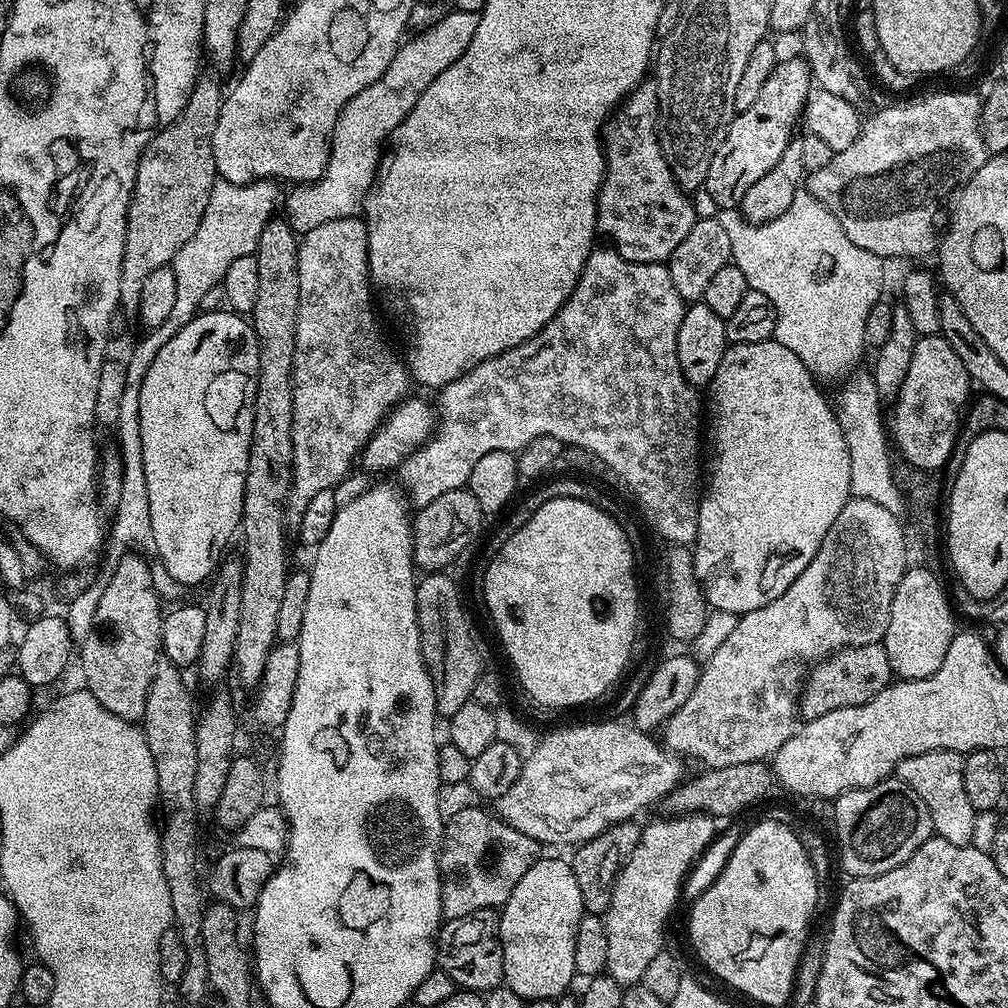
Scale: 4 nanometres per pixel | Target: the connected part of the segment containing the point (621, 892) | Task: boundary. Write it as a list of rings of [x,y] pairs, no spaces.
[[[703,814],[668,816],[663,819],[643,825],[634,854],[626,861],[623,870],[616,875],[612,901],[603,917],[607,943],[606,974],[614,978],[614,982],[625,986],[641,983],[646,974],[646,966],[650,966],[654,954],[658,954],[665,947],[664,923],[671,918],[672,911],[676,908],[676,899],[681,899],[685,877],[718,832],[717,821]]]

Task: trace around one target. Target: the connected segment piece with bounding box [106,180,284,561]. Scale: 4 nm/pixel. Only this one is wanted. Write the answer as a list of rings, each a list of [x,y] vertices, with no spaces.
[[[218,180],[211,188],[210,201],[207,202],[206,210],[203,212],[202,220],[198,224],[198,230],[190,241],[184,243],[178,250],[178,254],[172,259],[170,267],[174,270],[174,279],[177,280],[177,298],[173,303],[173,309],[162,326],[149,329],[143,334],[144,337],[136,344],[132,357],[126,360],[126,390],[122,390],[122,402],[118,409],[118,418],[114,425],[116,431],[115,447],[122,458],[122,491],[118,494],[118,506],[114,509],[113,520],[110,520],[110,535],[107,537],[106,552],[112,555],[113,561],[118,561],[125,556],[129,550],[144,550],[140,548],[149,547],[152,544],[152,527],[150,526],[150,493],[146,491],[146,466],[142,462],[142,426],[138,418],[138,398],[142,390],[142,378],[146,378],[146,370],[158,358],[158,350],[162,350],[171,338],[178,334],[182,326],[190,322],[199,308],[203,305],[206,294],[213,291],[222,281],[226,270],[234,262],[235,258],[251,256],[257,248],[258,238],[265,228],[268,220],[273,216],[278,204],[283,203],[284,190],[277,180],[256,180],[248,184],[230,183],[228,180]]]

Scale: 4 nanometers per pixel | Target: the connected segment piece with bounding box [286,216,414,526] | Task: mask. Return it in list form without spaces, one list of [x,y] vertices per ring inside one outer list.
[[[351,216],[350,218],[334,218],[334,222],[322,222],[322,226],[314,226],[314,230],[303,233],[299,237],[300,249],[298,250],[298,314],[296,315],[296,333],[294,334],[294,366],[292,367],[292,397],[294,398],[294,418],[292,419],[292,485],[288,491],[288,498],[286,501],[286,520],[289,525],[295,526],[299,524],[302,518],[302,510],[306,510],[306,505],[310,503],[310,498],[314,498],[314,494],[318,494],[327,488],[335,489],[336,483],[351,470],[352,464],[354,468],[354,461],[359,457],[360,453],[368,445],[368,439],[376,433],[376,429],[384,421],[385,416],[392,411],[398,404],[403,404],[406,397],[409,395],[408,387],[413,387],[414,381],[408,371],[408,365],[394,349],[388,345],[386,337],[380,333],[380,324],[376,321],[376,312],[372,309],[372,296],[374,297],[374,289],[372,281],[368,279],[368,226],[367,223],[360,216]]]

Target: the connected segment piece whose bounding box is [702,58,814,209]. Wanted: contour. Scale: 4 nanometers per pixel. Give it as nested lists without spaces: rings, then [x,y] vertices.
[[[781,59],[770,78],[766,78],[766,86],[762,86],[754,106],[732,117],[702,185],[703,191],[708,191],[709,198],[718,207],[735,209],[746,190],[750,190],[750,186],[754,186],[762,174],[770,174],[774,162],[782,158],[782,150],[786,150],[794,138],[792,127],[801,119],[804,103],[814,88],[812,70],[807,59],[799,59]]]

